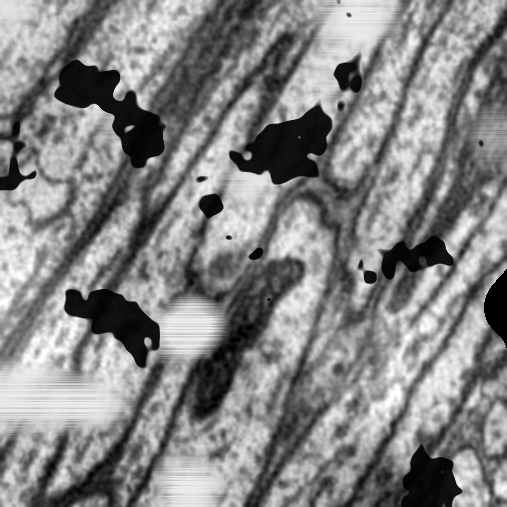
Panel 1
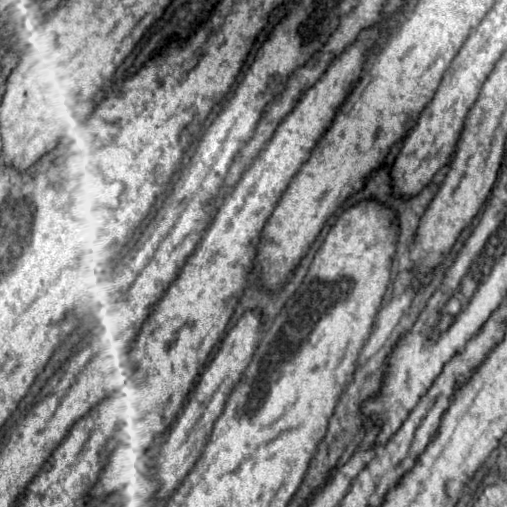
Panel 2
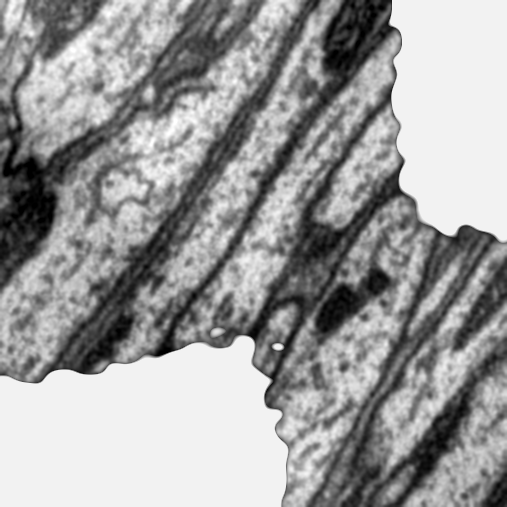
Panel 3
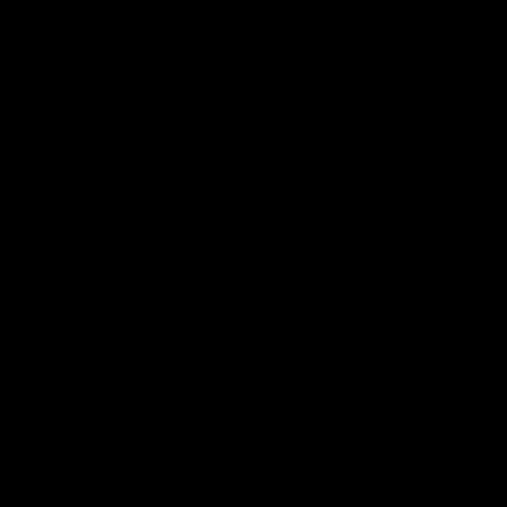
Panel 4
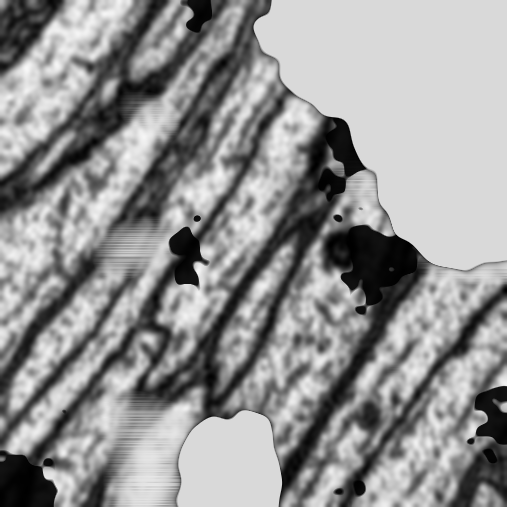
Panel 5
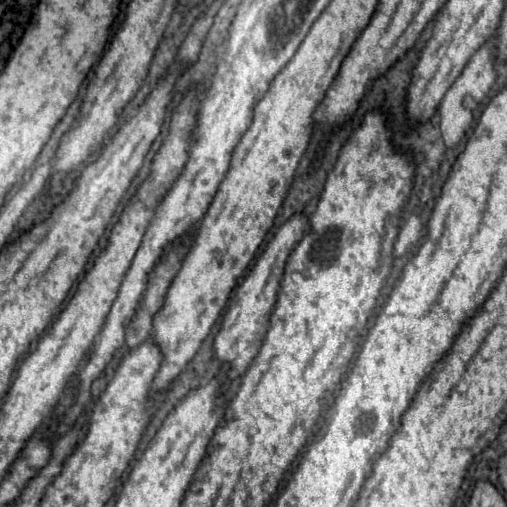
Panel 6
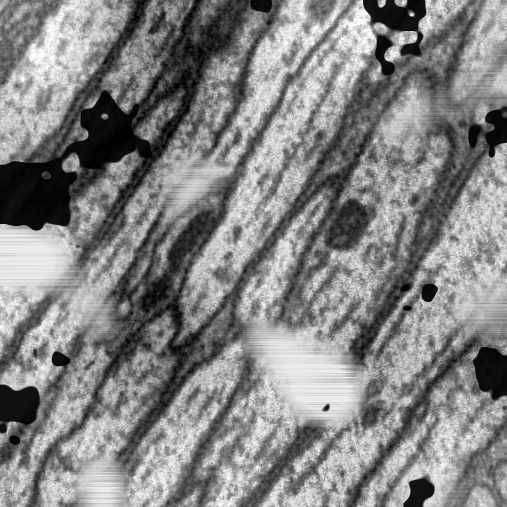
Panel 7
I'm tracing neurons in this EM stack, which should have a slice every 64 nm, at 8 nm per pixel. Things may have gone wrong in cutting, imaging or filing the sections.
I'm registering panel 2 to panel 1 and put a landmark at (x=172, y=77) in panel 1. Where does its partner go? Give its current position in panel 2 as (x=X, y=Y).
(x=235, y=88)

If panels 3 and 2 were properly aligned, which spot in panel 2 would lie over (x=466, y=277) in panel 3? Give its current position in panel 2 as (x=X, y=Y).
(x=437, y=270)

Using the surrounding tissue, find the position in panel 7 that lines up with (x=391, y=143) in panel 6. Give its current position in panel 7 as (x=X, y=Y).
(x=417, y=138)

